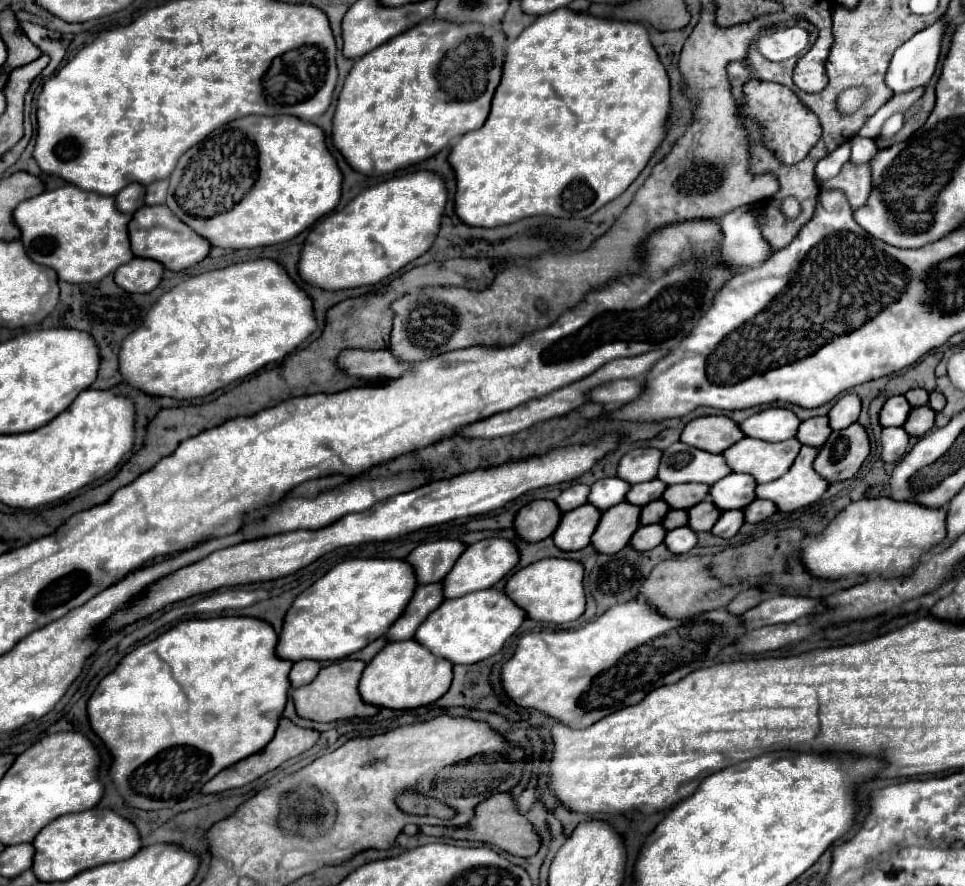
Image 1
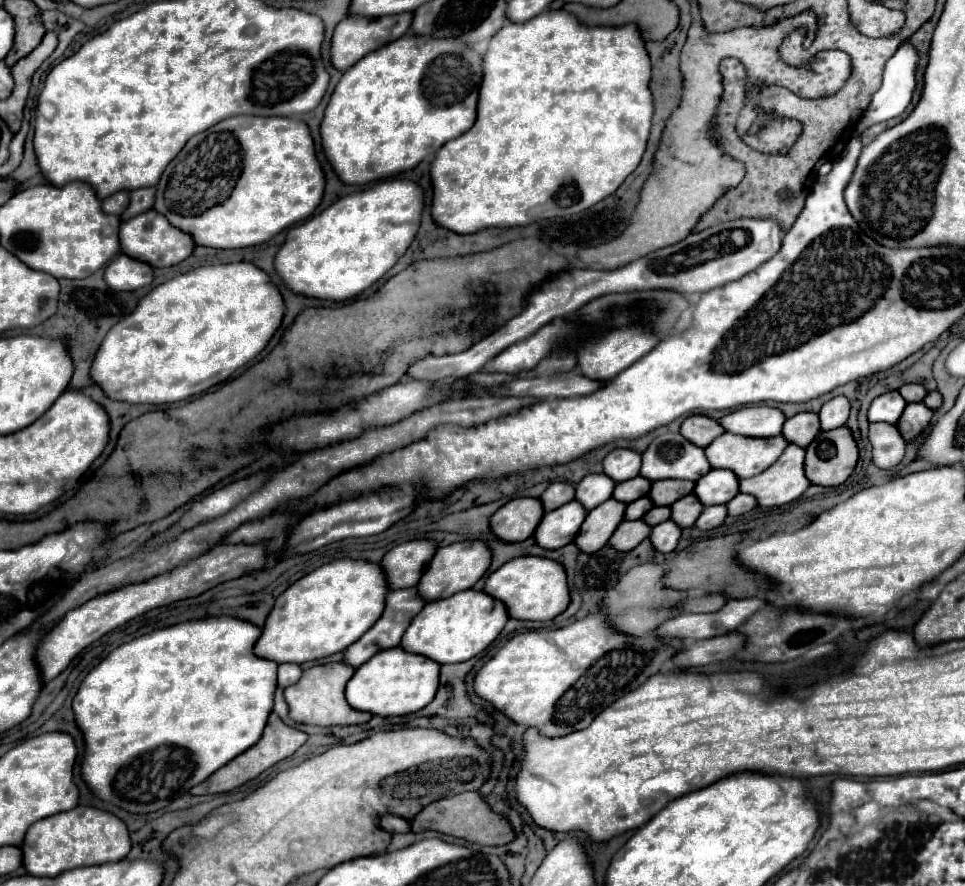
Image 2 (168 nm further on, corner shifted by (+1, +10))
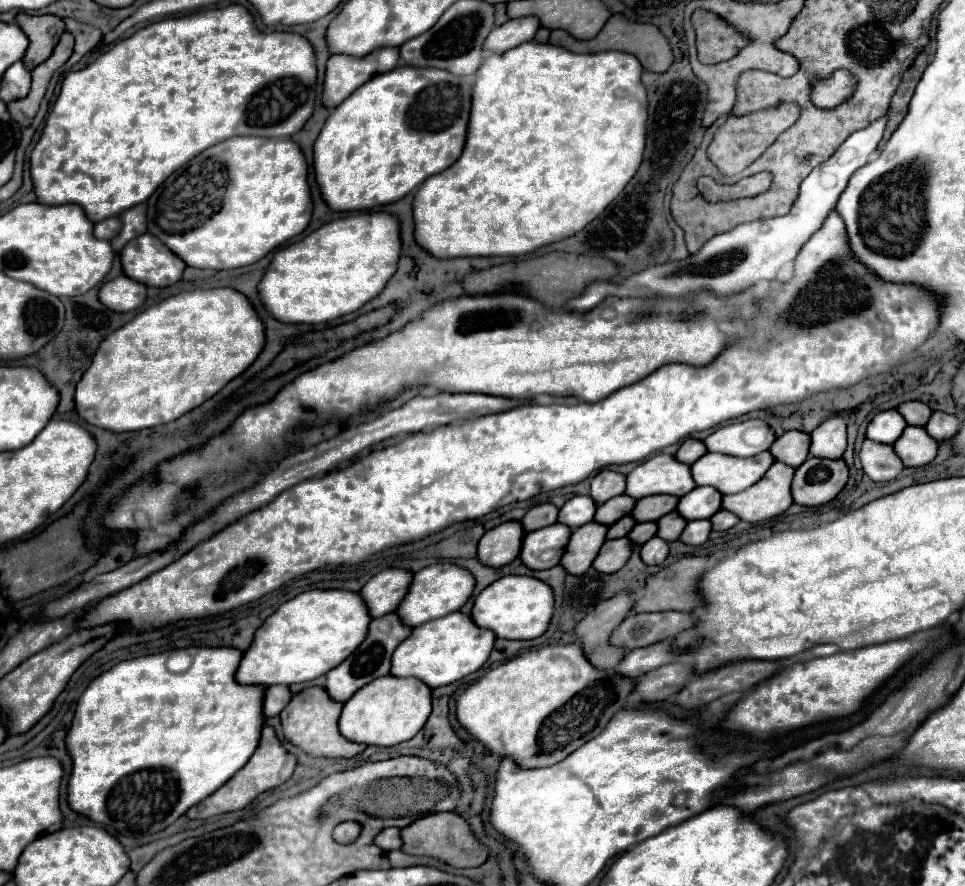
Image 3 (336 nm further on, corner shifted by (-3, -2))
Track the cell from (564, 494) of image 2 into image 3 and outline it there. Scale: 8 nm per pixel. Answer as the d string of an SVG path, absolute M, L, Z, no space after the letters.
M545 502L545 504L539 504L539 506L531 508L521 522L523 522L525 532L533 532L533 530L555 524L557 516L559 516L559 508L555 504L551 504L551 502Z

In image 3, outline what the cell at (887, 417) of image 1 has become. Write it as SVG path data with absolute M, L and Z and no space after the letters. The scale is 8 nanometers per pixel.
M885 410L879 412L867 426L867 438L881 442L881 444L893 444L901 432L905 430L907 422L897 410Z

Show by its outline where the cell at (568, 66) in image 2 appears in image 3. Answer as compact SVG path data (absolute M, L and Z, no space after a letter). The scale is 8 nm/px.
M531 40L527 44L519 44L507 52L493 52L489 56L485 56L481 68L479 68L479 74L477 74L477 82L475 82L475 88L473 88L473 108L471 108L471 128L469 128L469 134L467 134L467 144L463 148L463 154L461 158L449 166L447 170L427 178L419 190L415 192L415 200L413 200L413 216L415 216L415 240L427 250L431 252L433 256L437 258L457 258L457 256L521 256L521 254L529 254L533 250L537 250L539 246L545 246L545 244L551 244L551 242L557 242L557 240L563 240L579 230L583 230L591 220L595 220L595 216L599 216L625 188L625 184L637 174L641 162L643 162L643 148L645 148L645 136L647 136L647 92L643 88L643 82L641 82L641 72L643 72L643 66L639 64L639 60L633 56L633 54L627 54L627 52L617 52L617 50L605 50L605 52L597 52L597 54L575 54L575 52L569 52L567 48L563 46L557 46L557 44L551 44L551 42L537 42L537 40Z

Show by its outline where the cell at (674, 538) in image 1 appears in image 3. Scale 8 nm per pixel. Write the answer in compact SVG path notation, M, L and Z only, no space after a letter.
M659 536L651 538L651 542L647 542L647 544L641 546L641 558L649 566L663 564L667 556L669 556L669 542L663 540L663 538L659 538Z

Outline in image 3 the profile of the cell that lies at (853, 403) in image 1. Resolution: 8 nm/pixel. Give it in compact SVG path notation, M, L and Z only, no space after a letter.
M841 416L825 420L819 428L811 432L811 454L841 458L847 448L847 426Z

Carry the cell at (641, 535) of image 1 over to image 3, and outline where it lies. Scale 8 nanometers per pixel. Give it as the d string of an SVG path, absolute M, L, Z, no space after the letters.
M627 536L617 538L617 540L607 540L603 544L603 548L599 550L593 566L599 572L613 574L613 572L621 570L627 564L627 560L631 558L631 554L633 554L633 542Z

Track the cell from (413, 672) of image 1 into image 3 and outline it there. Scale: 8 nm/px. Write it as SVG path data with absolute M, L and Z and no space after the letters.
M381 676L371 684L359 688L351 700L343 706L343 720L339 720L339 728L343 728L345 736L351 740L359 740L363 744L381 744L391 746L413 738L423 724L427 722L433 710L431 688L419 678L397 678L397 676Z

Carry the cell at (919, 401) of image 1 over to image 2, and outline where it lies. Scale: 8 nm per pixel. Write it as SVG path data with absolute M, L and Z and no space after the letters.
M905 384L899 388L899 394L905 398L907 404L911 404L911 402L923 402L927 390L921 384Z

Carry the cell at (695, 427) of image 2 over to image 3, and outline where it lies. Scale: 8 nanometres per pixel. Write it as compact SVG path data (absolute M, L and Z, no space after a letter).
M689 438L689 440L685 440L685 442L681 444L677 456L679 456L679 460L683 460L685 464L693 464L693 462L697 462L697 460L699 460L703 454L707 454L707 452L709 452L709 450L707 450L707 446L705 446L701 440Z

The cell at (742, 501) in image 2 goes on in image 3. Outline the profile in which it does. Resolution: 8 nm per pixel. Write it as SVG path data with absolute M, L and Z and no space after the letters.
M719 510L719 514L711 516L713 530L729 530L729 528L733 528L737 522L739 522L739 516L735 516L735 514L729 512L729 510Z

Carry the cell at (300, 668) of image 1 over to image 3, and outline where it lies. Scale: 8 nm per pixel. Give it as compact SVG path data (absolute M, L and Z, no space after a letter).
M269 686L265 690L265 700L263 700L263 712L267 718L279 714L287 702L291 700L291 690L289 686Z

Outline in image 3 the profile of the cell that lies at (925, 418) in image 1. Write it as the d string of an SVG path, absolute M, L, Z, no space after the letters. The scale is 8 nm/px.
M907 426L893 448L905 466L925 466L937 454L937 440L921 426Z

